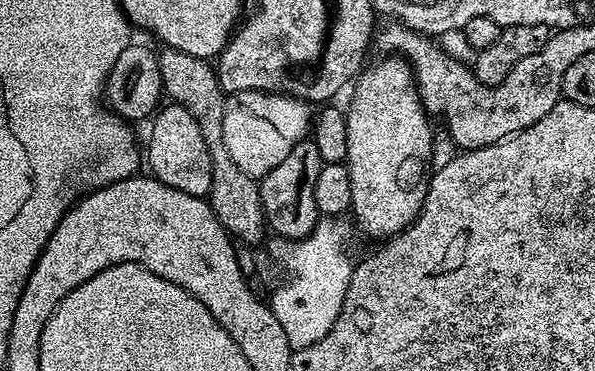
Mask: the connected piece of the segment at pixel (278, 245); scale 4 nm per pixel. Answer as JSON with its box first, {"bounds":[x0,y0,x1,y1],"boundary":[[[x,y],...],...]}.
{"bounds":[268,222,355,349],"boundary":[[[319,222],[302,240],[274,238],[269,241],[270,256],[286,271],[286,281],[269,293],[268,303],[272,314],[280,321],[291,349],[307,348],[320,342],[338,321],[355,265],[346,253],[350,228],[342,223],[346,222]]]}

